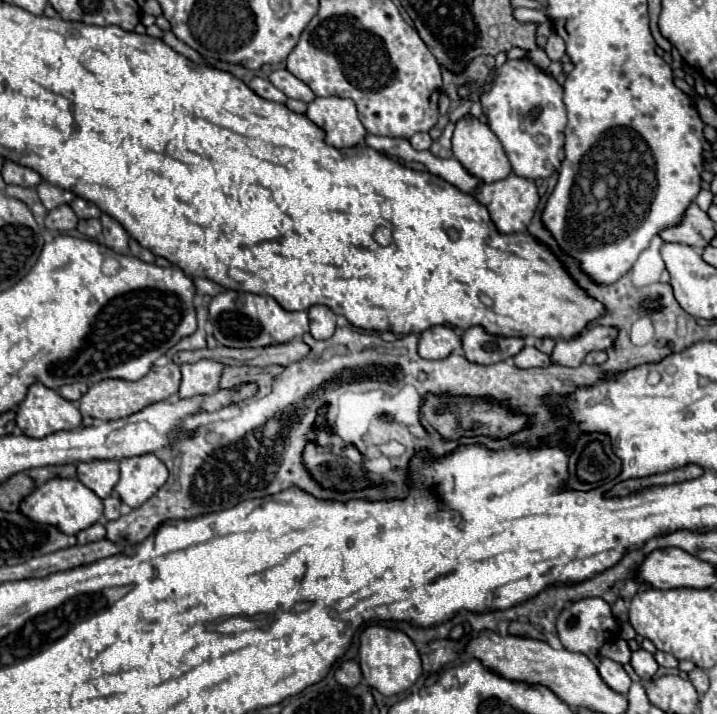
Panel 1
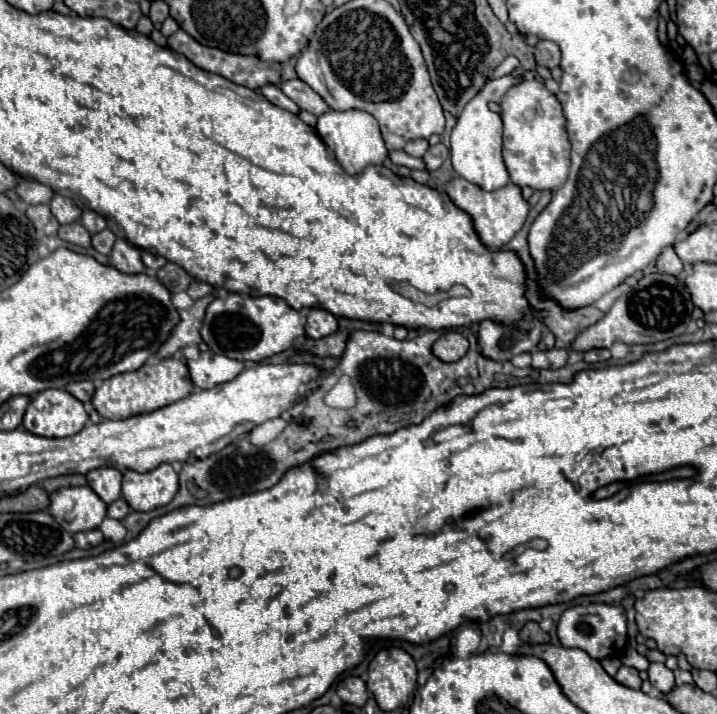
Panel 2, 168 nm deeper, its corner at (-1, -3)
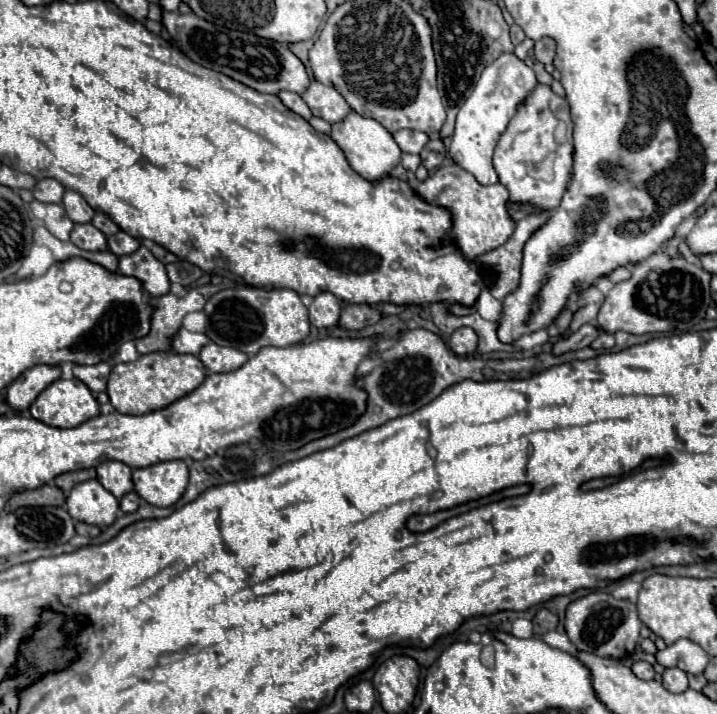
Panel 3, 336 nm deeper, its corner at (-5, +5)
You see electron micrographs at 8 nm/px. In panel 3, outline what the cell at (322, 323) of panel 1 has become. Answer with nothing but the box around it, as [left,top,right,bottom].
[309,293,341,327]

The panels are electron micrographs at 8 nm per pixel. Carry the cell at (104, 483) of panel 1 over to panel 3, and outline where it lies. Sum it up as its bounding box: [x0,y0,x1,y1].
[97,461,133,499]

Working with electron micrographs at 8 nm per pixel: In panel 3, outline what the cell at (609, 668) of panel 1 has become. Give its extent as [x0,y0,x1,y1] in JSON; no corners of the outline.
[631,661,655,679]

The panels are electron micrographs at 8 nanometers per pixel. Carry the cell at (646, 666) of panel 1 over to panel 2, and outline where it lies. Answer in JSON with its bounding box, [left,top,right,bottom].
[647,663,675,695]

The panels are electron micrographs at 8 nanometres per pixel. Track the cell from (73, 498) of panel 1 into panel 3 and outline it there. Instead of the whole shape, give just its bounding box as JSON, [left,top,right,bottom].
[67,479,119,525]

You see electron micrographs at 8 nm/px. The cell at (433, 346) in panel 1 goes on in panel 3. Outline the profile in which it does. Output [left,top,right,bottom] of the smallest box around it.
[449,327,477,355]

